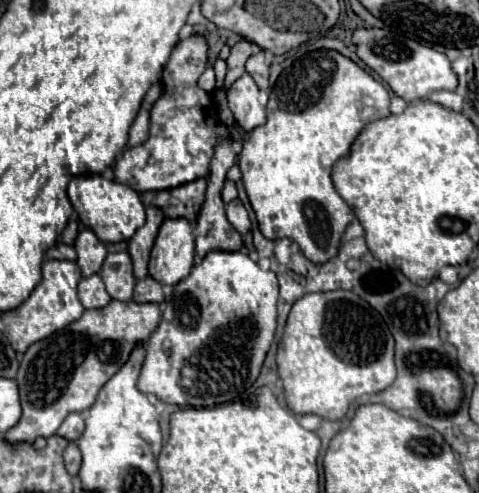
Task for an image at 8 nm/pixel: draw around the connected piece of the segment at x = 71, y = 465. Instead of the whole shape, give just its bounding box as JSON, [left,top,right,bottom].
[64,442,82,476]

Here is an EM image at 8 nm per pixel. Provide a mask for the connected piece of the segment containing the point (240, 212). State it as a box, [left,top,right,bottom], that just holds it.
[226,198,250,234]

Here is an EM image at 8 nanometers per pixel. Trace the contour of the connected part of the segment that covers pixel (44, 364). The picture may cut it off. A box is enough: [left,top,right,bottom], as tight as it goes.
[2,300,160,444]

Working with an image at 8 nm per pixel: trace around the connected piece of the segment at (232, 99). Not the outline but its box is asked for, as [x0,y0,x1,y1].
[228,74,266,132]

